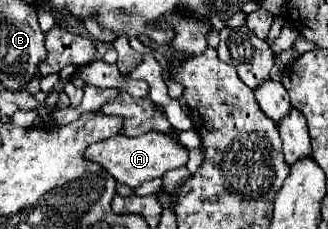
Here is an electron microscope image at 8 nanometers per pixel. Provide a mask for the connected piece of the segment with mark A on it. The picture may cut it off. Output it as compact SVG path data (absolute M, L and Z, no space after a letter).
M148 131L140 137L116 135L116 137L92 143L86 149L86 157L102 163L118 183L124 183L124 185L130 185L130 187L136 189L146 181L162 177L170 169L184 167L188 163L188 149L184 145L180 145L176 139L172 139L170 135L166 135L166 133Z

